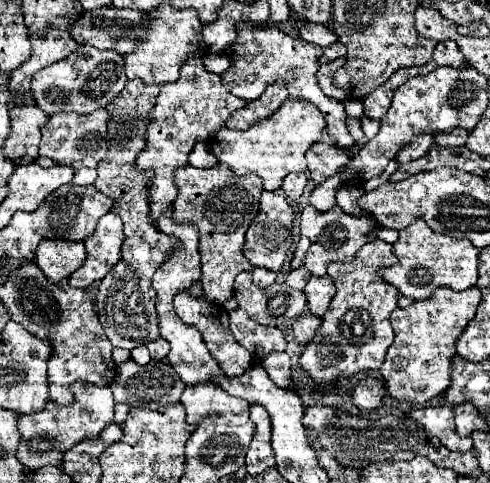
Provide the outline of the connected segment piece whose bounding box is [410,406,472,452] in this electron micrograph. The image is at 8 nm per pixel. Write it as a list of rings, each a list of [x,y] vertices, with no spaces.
[[[436,406],[436,408],[416,408],[412,414],[416,418],[428,436],[436,436],[448,450],[460,450],[466,452],[472,448],[470,436],[458,436],[454,430],[454,418],[450,406]]]

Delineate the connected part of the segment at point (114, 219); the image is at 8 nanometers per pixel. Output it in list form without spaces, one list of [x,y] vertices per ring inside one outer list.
[[[114,212],[100,218],[92,236],[84,240],[86,262],[72,272],[68,284],[72,288],[90,288],[94,282],[102,280],[110,268],[118,262],[122,246],[122,220]]]

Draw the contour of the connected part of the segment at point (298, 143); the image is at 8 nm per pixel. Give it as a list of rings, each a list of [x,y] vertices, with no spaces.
[[[288,98],[282,104],[282,110],[278,110],[270,120],[260,120],[258,124],[250,126],[248,130],[230,130],[222,128],[218,130],[210,146],[214,150],[214,156],[220,162],[226,162],[230,170],[238,176],[242,174],[258,174],[264,180],[264,190],[278,190],[282,186],[282,180],[290,172],[306,172],[306,158],[304,154],[308,148],[318,140],[322,134],[322,128],[326,126],[326,120],[322,118],[322,112],[310,104],[308,100],[294,100]]]

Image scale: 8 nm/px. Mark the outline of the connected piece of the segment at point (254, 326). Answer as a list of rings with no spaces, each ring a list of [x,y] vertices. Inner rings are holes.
[[[240,308],[230,312],[230,330],[236,342],[240,342],[252,354],[254,364],[260,364],[270,352],[284,352],[288,346],[280,328],[262,326]]]

